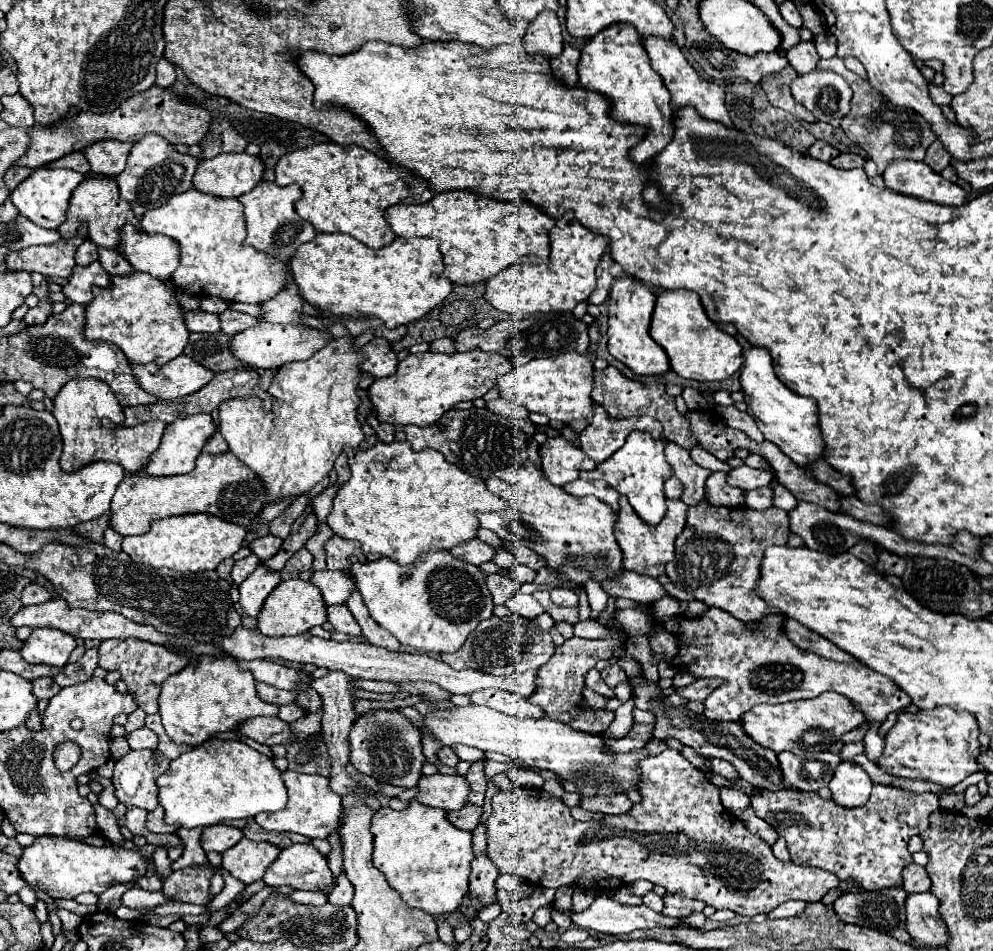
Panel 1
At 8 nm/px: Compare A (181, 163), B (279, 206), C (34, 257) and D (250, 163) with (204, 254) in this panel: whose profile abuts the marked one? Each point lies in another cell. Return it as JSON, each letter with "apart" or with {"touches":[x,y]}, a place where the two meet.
{"A":{"touches":[166,201]},"B":{"touches":[252,245]},"C":"apart","D":{"touches":[214,194]}}

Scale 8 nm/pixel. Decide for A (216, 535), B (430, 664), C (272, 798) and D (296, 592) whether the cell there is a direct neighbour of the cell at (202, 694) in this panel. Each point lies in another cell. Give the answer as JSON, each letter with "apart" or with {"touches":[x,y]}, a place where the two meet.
{"A":"apart","B":{"touches":[230,656]},"C":{"touches":[203,742]},"D":"apart"}

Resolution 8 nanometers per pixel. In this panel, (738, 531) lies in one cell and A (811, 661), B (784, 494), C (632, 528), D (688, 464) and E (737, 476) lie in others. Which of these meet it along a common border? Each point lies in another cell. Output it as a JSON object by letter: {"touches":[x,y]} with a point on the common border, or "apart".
{"A":{"touches":[729,613]},"B":{"touches":[780,508]},"C":{"touches":[675,541]},"D":{"touches":[696,503]},"E":"apart"}

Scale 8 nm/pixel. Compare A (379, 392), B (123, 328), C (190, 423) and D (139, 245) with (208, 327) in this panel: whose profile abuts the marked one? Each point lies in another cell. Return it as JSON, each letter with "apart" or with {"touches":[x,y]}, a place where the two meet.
{"A":"apart","B":{"touches":[184,323]},"C":"apart","D":"apart"}

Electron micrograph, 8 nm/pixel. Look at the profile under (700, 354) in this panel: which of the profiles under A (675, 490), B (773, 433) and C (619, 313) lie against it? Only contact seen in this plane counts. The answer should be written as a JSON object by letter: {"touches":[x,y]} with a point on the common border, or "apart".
{"A":"apart","B":{"touches":[743,359]},"C":{"touches":[654,339]}}

